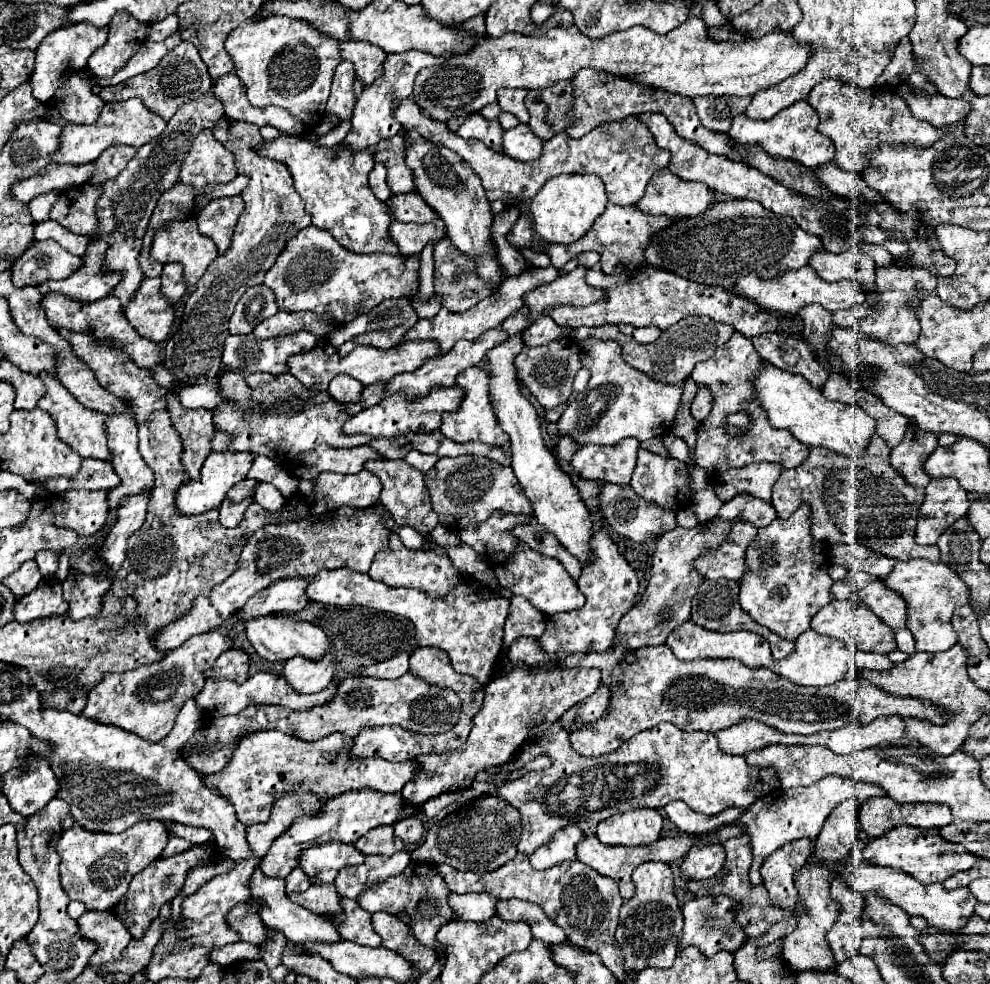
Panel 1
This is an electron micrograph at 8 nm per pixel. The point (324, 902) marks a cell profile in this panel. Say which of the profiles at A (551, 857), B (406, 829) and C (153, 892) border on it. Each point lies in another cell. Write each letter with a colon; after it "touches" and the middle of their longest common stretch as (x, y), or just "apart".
A: apart
B: apart
C: apart

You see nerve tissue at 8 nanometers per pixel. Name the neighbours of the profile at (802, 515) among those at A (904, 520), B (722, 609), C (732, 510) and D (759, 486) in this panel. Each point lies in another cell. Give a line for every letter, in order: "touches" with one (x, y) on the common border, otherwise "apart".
A: touches (810, 523)
B: touches (759, 623)
C: touches (769, 523)
D: apart

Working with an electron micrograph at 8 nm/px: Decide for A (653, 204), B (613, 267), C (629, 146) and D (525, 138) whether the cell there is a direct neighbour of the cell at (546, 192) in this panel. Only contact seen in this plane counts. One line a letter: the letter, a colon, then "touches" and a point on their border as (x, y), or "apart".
A: apart
B: touches (584, 234)
C: touches (574, 173)
D: apart

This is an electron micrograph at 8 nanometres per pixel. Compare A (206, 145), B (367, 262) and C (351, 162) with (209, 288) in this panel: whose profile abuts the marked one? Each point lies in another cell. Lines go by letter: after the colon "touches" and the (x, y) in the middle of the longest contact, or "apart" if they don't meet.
A: touches (227, 148)
B: touches (282, 251)
C: touches (290, 175)

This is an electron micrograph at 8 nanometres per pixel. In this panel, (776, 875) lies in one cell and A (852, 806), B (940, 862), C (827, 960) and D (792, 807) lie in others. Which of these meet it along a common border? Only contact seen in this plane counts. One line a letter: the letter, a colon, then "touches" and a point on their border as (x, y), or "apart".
A: touches (811, 852)
B: apart
C: touches (794, 883)
D: touches (779, 847)

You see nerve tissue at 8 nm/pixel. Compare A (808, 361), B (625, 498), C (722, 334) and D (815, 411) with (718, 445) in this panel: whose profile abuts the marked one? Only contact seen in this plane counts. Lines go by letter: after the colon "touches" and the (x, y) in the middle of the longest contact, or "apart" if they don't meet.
A: touches (757, 351)
B: apart
C: touches (712, 354)
D: touches (767, 415)

